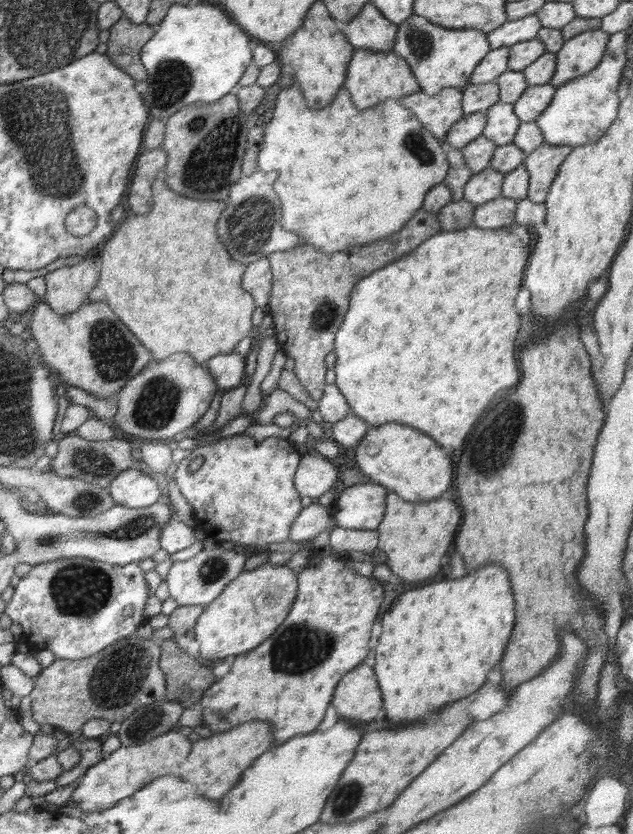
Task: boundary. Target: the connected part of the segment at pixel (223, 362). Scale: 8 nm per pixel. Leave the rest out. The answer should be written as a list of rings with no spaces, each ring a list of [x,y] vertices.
[[[239,353],[216,355],[210,359],[207,367],[213,373],[213,379],[221,392],[240,386],[245,378],[245,359]]]

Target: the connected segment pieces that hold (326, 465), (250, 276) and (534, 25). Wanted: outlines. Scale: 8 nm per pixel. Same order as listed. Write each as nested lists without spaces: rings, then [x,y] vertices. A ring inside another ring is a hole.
[[[316,452],[304,455],[296,472],[296,489],[302,496],[318,498],[336,482],[336,470],[327,458]]]
[[[267,257],[247,265],[242,289],[253,297],[256,306],[261,308],[267,306],[272,292],[272,276],[272,268]]]
[[[535,14],[524,16],[518,20],[511,20],[496,30],[488,33],[491,48],[511,47],[519,42],[537,38],[538,31],[543,26]]]

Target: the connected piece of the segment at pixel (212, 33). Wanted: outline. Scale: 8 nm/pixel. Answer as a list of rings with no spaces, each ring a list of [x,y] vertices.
[[[209,2],[189,6],[174,3],[158,25],[159,29],[140,50],[140,60],[147,70],[148,92],[145,94],[145,100],[150,106],[151,120],[168,120],[178,111],[188,107],[188,104],[216,103],[238,84],[240,76],[253,61],[252,50],[248,46],[250,38],[240,26],[236,26],[236,22],[232,24],[232,20],[216,4]]]

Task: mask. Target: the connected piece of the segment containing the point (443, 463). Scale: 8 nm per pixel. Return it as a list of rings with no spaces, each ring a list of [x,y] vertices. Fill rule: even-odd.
[[[398,423],[381,424],[366,431],[362,440],[354,448],[358,468],[372,476],[378,484],[397,493],[405,501],[413,503],[429,502],[446,490],[452,482],[452,462],[444,450],[426,434],[416,428]]]

